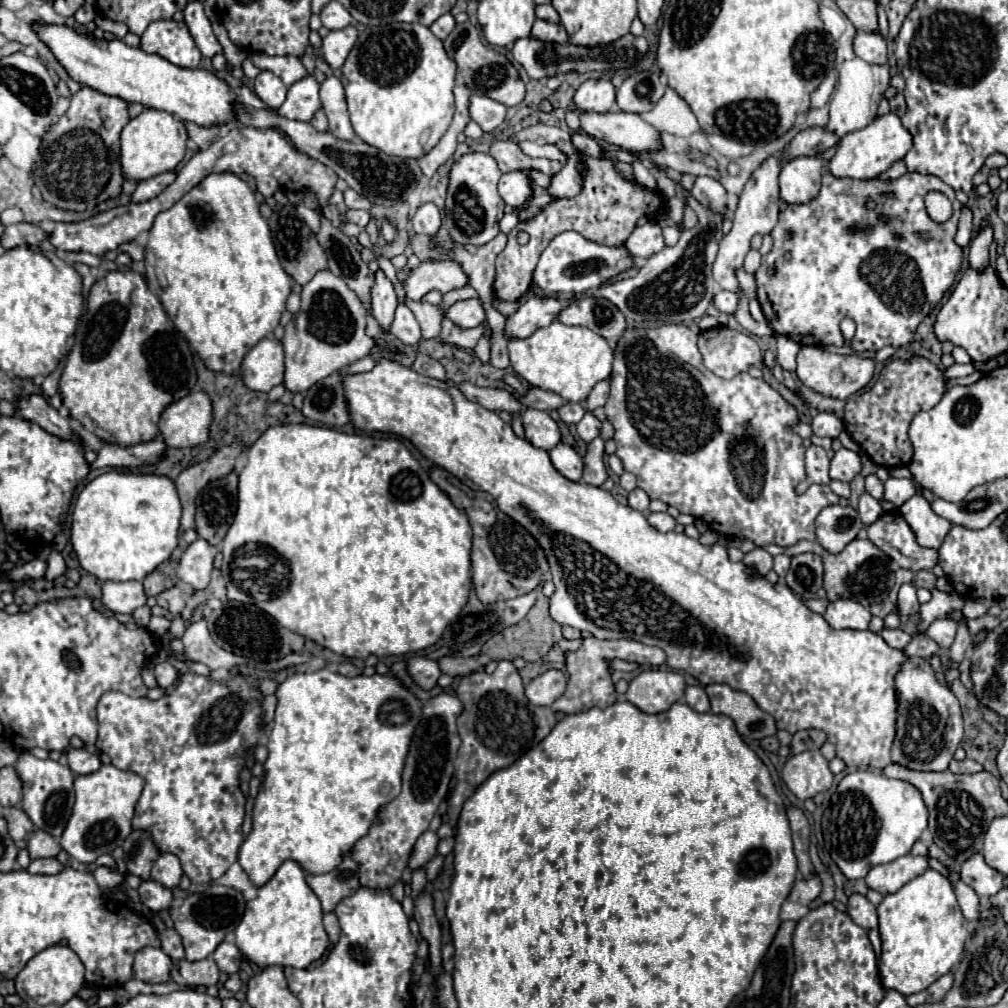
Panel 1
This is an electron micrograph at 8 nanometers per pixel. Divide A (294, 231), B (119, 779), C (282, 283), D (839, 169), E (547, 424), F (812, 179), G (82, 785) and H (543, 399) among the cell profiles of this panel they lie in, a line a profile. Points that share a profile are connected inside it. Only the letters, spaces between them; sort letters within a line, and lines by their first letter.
A
B G
C
D
E
F
H

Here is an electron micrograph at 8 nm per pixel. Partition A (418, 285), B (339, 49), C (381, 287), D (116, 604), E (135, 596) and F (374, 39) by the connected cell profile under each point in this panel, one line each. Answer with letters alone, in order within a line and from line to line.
A
B
C
D E
F

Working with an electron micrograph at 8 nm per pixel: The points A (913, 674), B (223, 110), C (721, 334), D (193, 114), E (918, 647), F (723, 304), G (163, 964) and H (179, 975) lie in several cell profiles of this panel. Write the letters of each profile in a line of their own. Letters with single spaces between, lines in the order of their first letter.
A
B D
C
E
F
G
H

